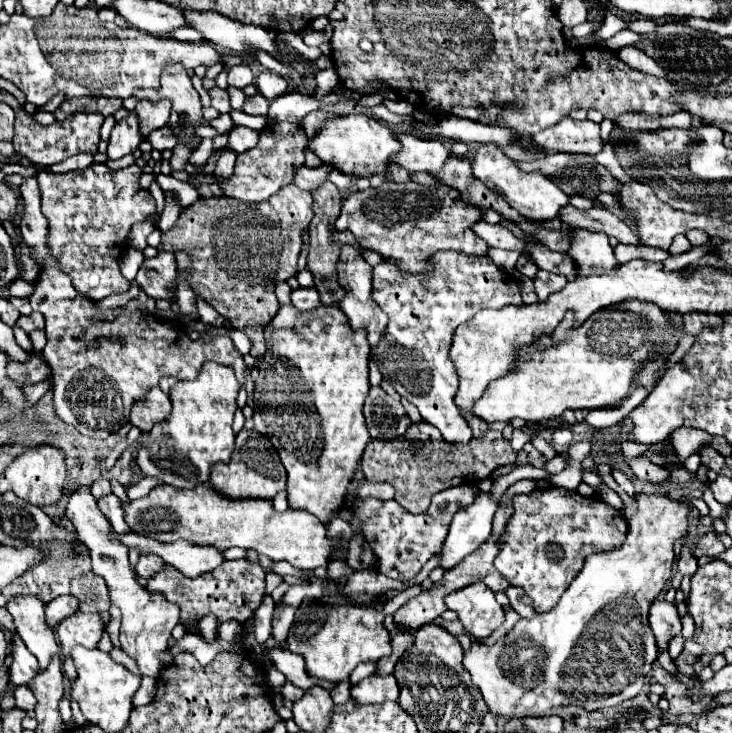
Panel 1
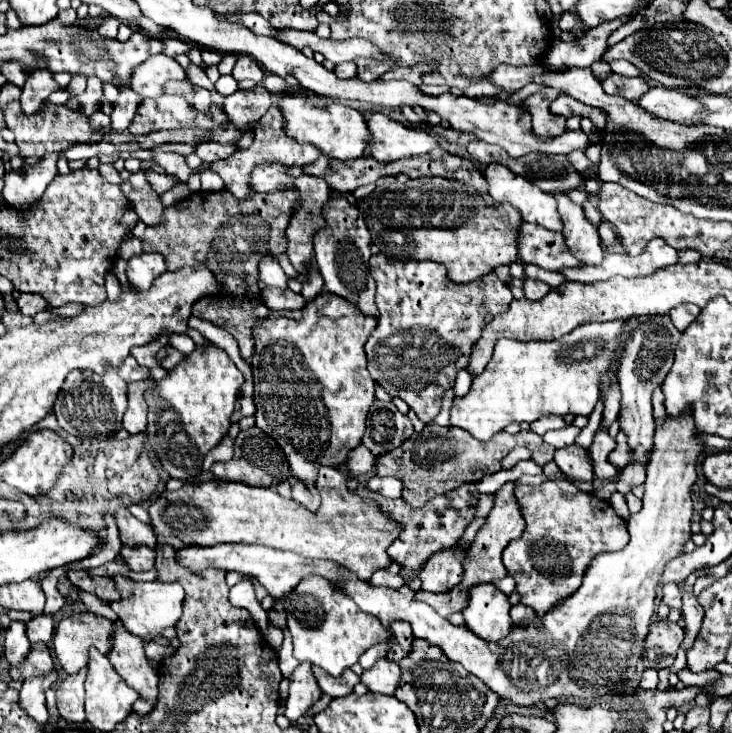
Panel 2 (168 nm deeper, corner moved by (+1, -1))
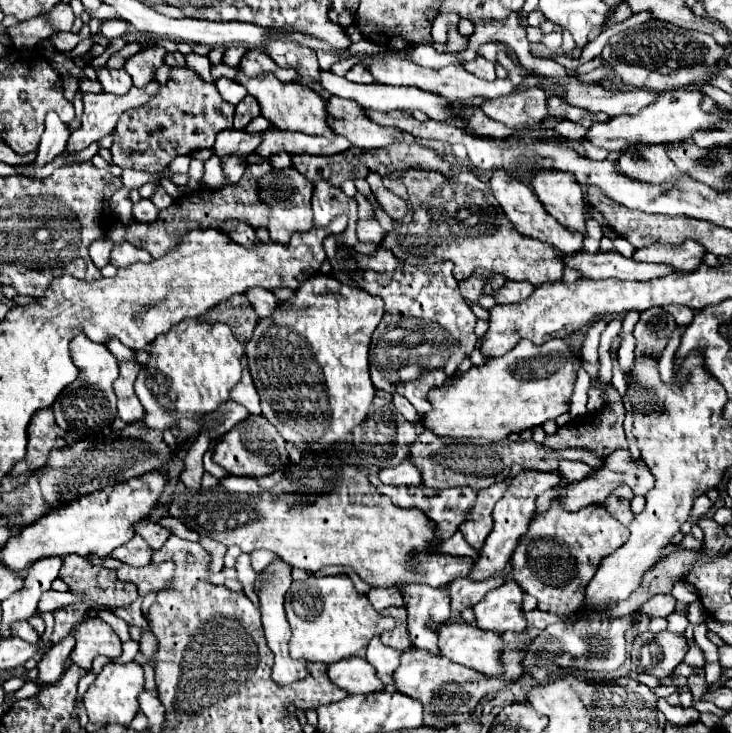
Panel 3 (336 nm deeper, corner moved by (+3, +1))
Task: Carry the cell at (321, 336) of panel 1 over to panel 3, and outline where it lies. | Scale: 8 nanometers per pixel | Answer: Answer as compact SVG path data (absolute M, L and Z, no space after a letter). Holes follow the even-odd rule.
M316 273L288 301L276 305L268 319L262 319L254 327L252 339L246 343L248 369L262 399L262 415L276 425L286 441L306 449L330 447L332 443L344 441L364 421L374 399L374 385L368 373L368 347L382 315L384 301L380 297L344 285L332 275Z

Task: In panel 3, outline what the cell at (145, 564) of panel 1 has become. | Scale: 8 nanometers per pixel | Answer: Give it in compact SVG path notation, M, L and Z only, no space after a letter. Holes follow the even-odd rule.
M136 535L134 541L128 541L126 545L114 549L112 557L114 559L120 559L122 563L128 563L128 565L142 567L142 565L148 565L150 563L152 553L154 553L154 549L150 549L150 545L146 545L146 541Z

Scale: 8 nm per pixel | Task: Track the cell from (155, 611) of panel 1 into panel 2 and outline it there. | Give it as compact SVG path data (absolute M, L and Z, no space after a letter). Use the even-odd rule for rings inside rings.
M114 575L112 579L118 587L120 599L112 601L110 607L118 613L124 627L128 627L128 631L136 633L144 641L160 639L162 631L168 627L174 627L178 623L178 619L182 617L184 589L180 587L180 583L158 583L158 581L140 583L140 581L134 581L130 577L124 577L124 575Z

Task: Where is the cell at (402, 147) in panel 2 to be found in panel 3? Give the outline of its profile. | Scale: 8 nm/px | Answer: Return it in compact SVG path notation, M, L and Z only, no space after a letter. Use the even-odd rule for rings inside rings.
M328 97L326 101L326 123L336 131L338 135L346 137L356 147L382 147L390 143L416 143L416 137L402 133L400 129L382 127L374 121L370 121L362 107L350 99L342 97Z

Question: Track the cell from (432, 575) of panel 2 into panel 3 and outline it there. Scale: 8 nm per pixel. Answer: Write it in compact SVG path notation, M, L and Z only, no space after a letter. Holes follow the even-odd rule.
M406 585L406 587L402 587L402 595L408 603L408 607L406 607L408 609L408 637L410 637L412 647L426 649L432 655L438 655L438 635L432 629L446 625L450 619L446 587L434 589L434 587L426 587L426 585Z

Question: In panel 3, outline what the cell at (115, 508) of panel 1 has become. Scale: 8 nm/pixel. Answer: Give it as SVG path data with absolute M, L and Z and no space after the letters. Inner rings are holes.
M146 521L146 525L138 525L138 535L142 535L152 549L162 549L162 545L168 541L172 533L158 523Z

